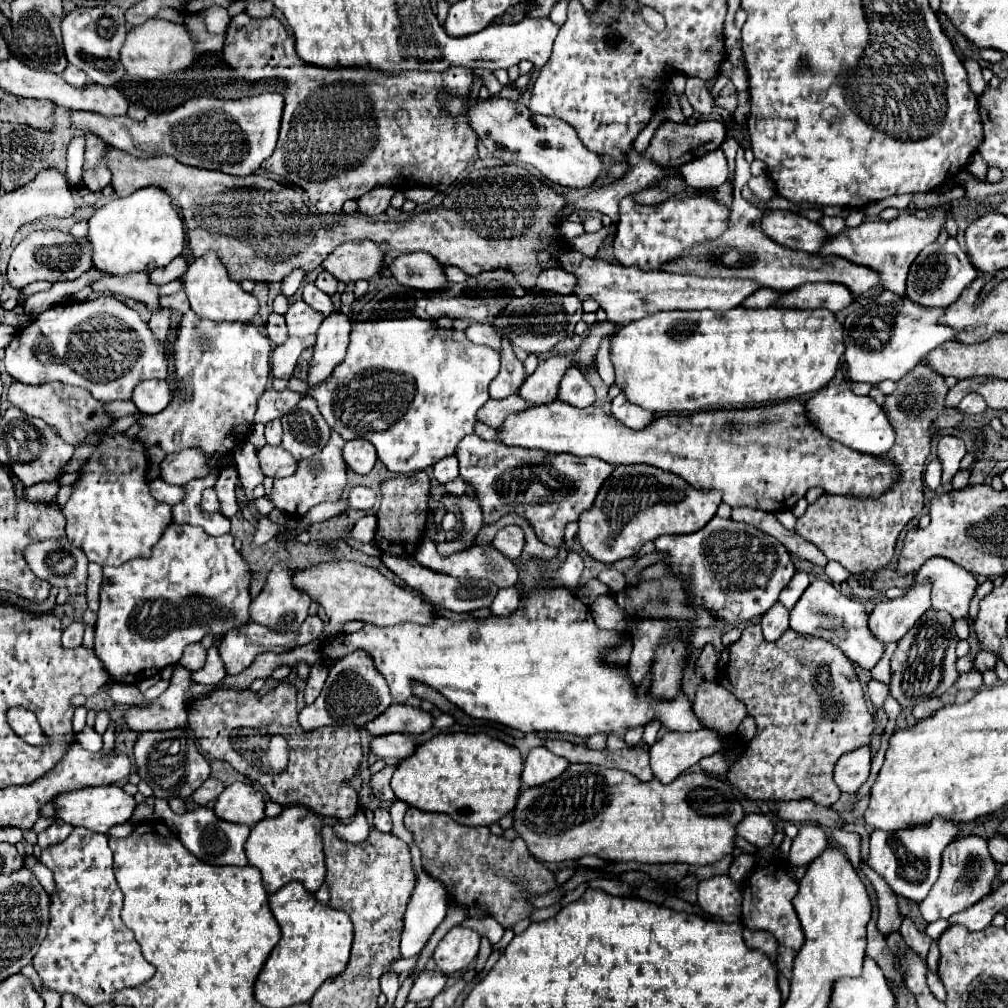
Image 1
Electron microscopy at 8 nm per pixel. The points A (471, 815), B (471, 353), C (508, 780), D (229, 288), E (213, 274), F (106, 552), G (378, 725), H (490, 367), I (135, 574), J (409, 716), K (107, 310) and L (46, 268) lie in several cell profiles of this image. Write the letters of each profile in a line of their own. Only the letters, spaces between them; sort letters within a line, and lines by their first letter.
A C
B H
D E
F
G J
I
K
L

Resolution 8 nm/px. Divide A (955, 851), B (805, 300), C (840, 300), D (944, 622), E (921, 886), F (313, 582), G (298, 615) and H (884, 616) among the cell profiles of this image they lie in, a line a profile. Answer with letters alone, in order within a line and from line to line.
A
B C
D
E
F
G
H

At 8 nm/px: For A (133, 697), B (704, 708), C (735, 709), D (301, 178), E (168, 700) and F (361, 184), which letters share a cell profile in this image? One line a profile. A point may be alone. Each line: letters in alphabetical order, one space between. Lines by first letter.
A
B C
D F
E

